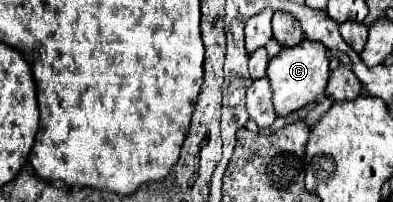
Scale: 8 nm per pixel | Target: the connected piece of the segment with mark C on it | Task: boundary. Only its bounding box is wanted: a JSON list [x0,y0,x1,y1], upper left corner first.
[267,40,329,116]

